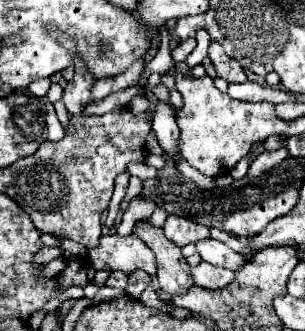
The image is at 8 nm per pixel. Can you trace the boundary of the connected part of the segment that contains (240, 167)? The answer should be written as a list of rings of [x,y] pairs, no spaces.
[[[253,144],[251,147],[250,152],[248,153],[248,155],[244,156],[233,168],[233,170],[231,169],[230,171],[230,175],[233,177],[234,180],[239,180],[242,179],[243,177],[246,176],[247,171],[249,169],[250,166],[250,161],[253,160],[256,155],[254,154],[254,152],[252,151],[254,148],[256,147],[256,144]]]

